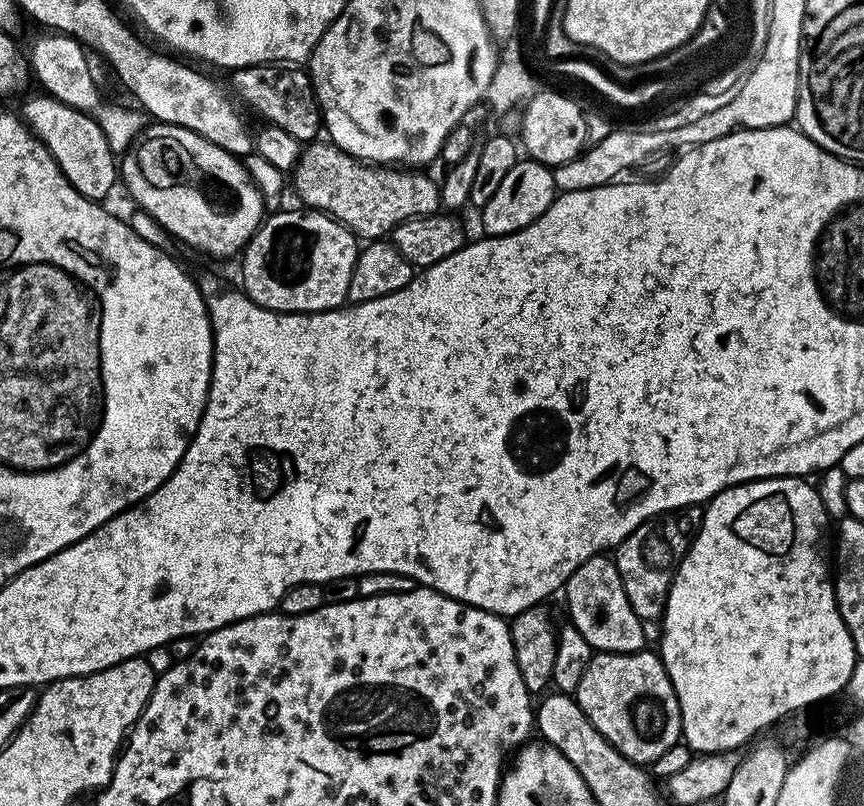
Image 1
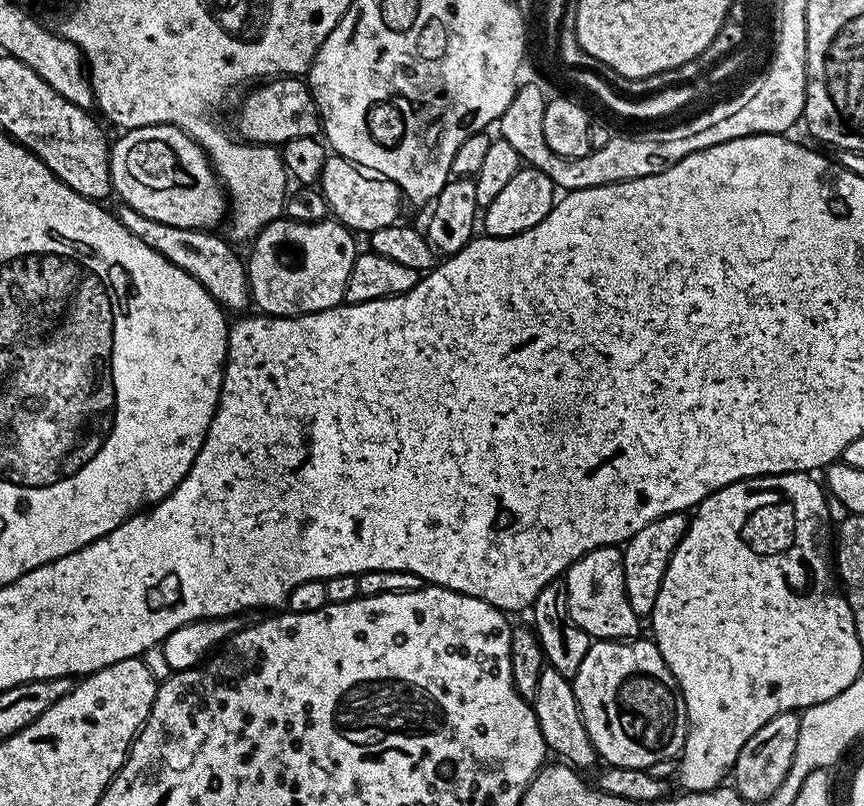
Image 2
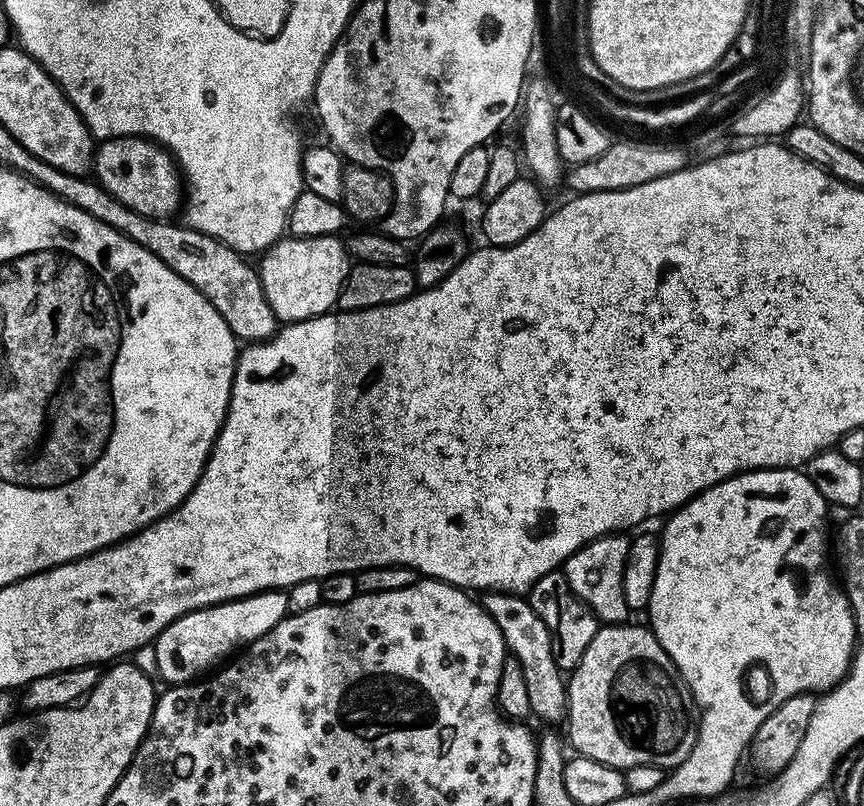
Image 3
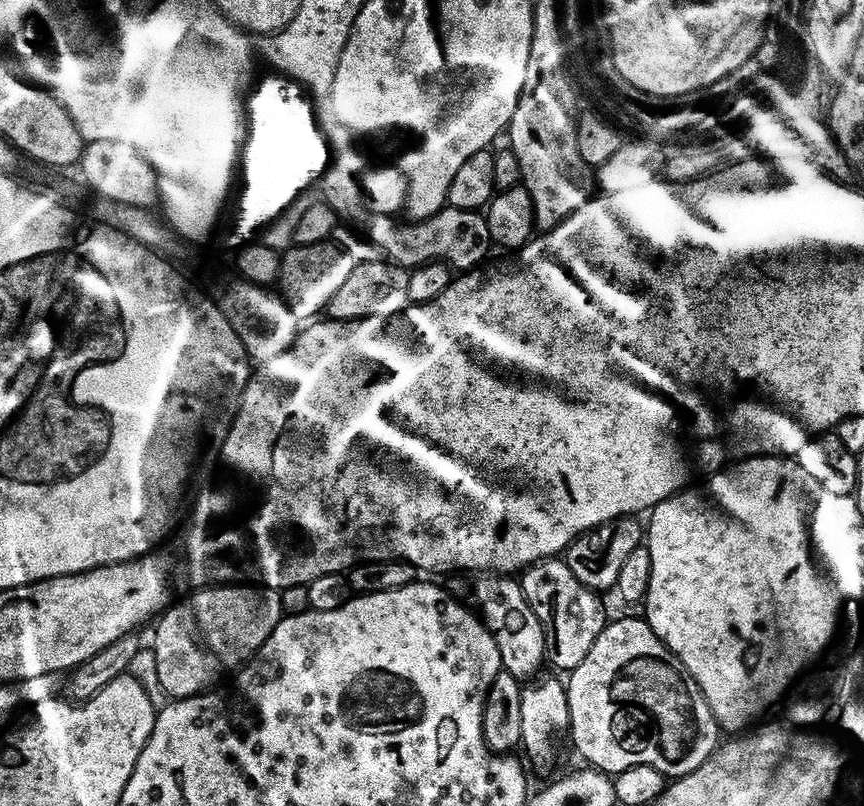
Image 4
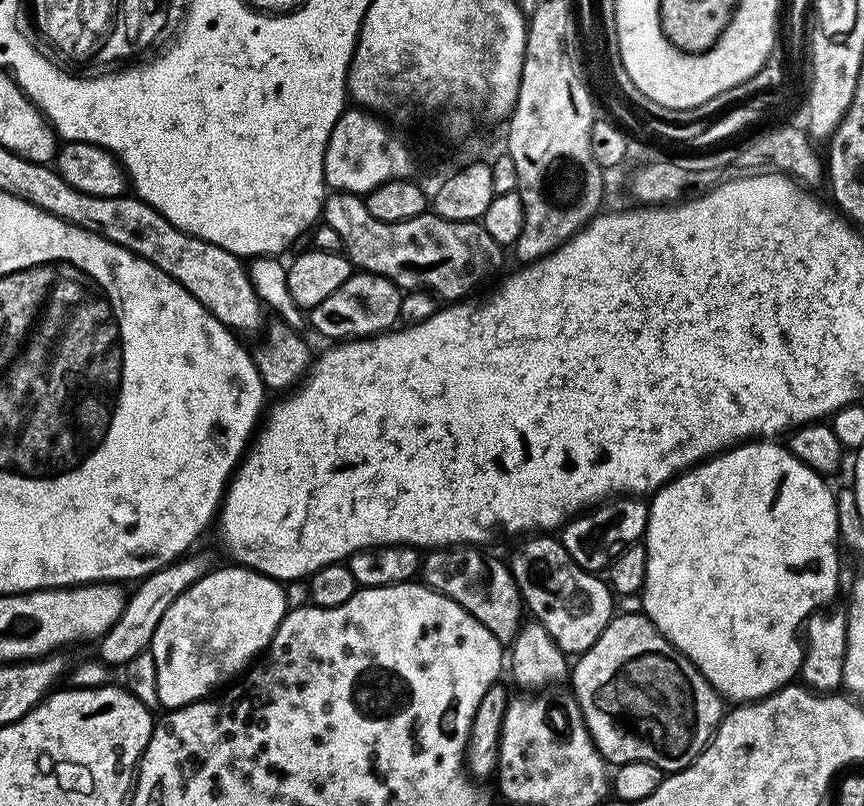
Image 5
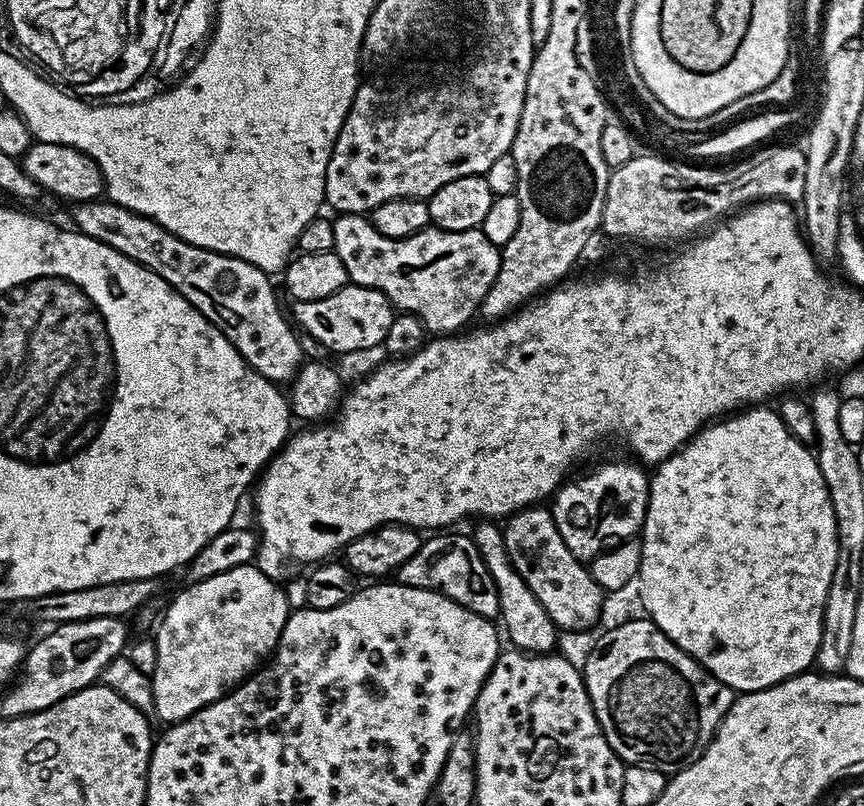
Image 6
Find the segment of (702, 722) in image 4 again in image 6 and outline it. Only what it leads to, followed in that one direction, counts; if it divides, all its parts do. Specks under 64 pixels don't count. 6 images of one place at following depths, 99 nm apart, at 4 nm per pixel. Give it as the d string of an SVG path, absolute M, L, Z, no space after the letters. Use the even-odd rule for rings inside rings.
M647 618L616 624L609 632L602 633L588 661L582 664L582 671L584 685L606 742L610 742L625 765L641 764L666 774L681 772L708 749L708 743L734 699L730 686L711 676L696 659L682 651L657 624Z

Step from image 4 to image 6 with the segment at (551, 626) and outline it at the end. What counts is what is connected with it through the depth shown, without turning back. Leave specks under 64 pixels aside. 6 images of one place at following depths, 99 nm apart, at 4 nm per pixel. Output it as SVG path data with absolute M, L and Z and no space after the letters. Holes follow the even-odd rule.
M544 506L523 508L507 517L503 529L506 554L510 554L514 570L518 570L522 582L530 586L534 598L542 602L546 614L550 614L557 629L586 631L599 618L606 593L598 586L598 582L594 582L589 565L570 554L570 546L562 542L562 534L558 534L558 526L554 526L551 511Z

